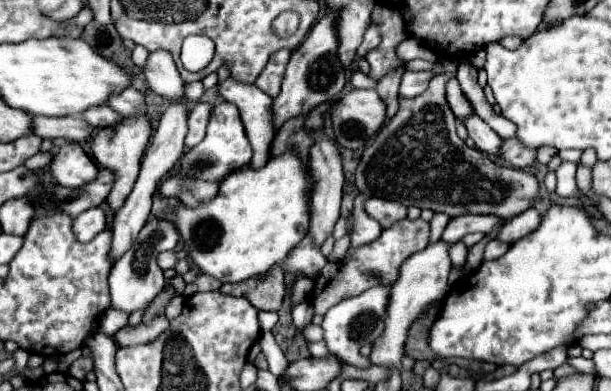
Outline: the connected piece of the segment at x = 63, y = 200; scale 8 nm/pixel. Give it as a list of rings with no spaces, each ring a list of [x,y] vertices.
[[[100,168],[98,178],[86,186],[66,188],[66,186],[58,186],[56,182],[42,184],[42,190],[36,190],[34,194],[30,194],[26,198],[32,204],[46,210],[48,214],[62,212],[62,214],[76,218],[84,210],[100,206],[106,200],[108,192],[112,190],[112,182],[114,182],[114,174],[106,168]]]

